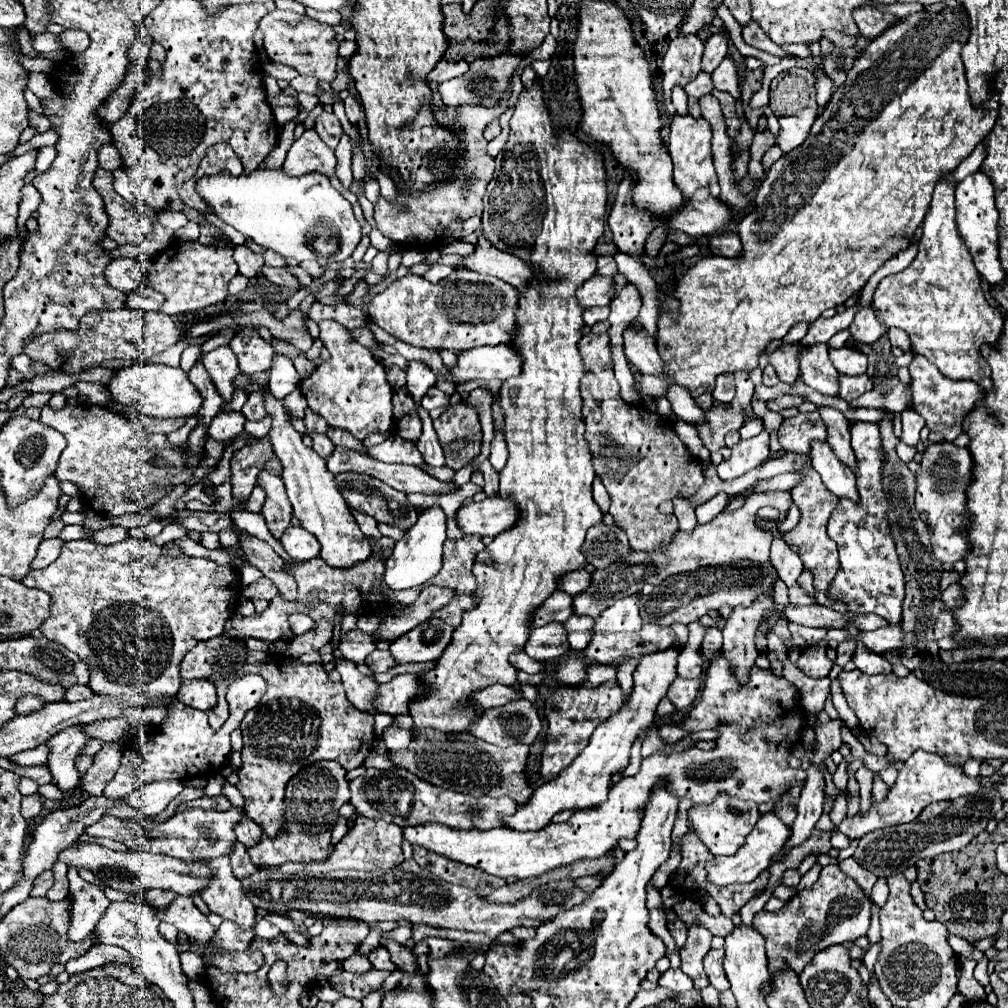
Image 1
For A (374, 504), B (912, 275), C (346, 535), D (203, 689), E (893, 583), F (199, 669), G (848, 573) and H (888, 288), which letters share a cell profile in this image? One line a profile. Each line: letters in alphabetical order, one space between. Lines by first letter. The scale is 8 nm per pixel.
A
B H
C
D
E G
F

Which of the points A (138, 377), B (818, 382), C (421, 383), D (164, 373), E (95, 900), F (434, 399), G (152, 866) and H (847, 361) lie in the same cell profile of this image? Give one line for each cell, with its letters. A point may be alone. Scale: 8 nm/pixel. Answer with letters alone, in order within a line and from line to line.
A D
B
C
E
F
G
H

